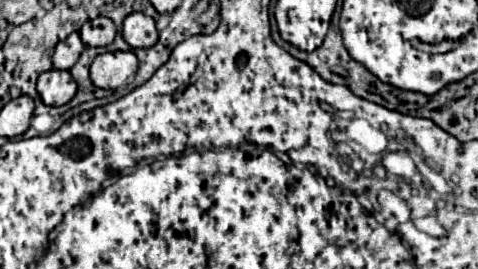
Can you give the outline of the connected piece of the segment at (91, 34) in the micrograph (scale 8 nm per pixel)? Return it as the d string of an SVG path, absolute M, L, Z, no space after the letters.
M97 16L95 20L87 22L83 28L81 28L81 40L87 44L87 46L109 46L117 34L115 30L115 24L105 18L105 16Z

